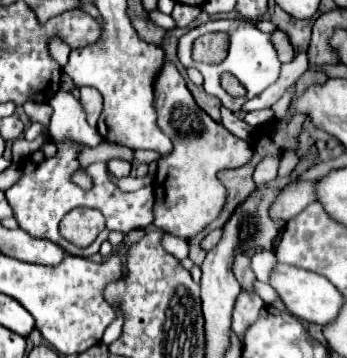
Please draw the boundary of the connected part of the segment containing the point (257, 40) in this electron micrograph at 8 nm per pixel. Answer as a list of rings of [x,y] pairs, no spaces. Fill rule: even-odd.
[[[232,18],[232,20],[210,20],[210,22],[206,22],[206,24],[202,24],[202,26],[190,30],[188,34],[184,34],[184,36],[180,38],[180,44],[178,44],[178,58],[180,58],[180,62],[182,62],[186,68],[190,68],[190,66],[198,68],[198,70],[202,72],[202,76],[204,76],[204,90],[206,90],[210,96],[220,98],[220,102],[222,102],[228,110],[232,110],[232,112],[240,112],[240,108],[244,106],[244,102],[248,102],[248,100],[254,98],[256,94],[264,92],[270,84],[274,84],[274,82],[280,78],[280,60],[278,60],[276,48],[272,48],[270,34],[264,34],[264,32],[260,32],[254,24],[244,22],[244,20],[240,22],[240,20],[236,20],[236,18]],[[206,32],[226,32],[226,34],[230,36],[228,58],[226,58],[224,62],[220,62],[220,64],[202,64],[202,62],[192,60],[192,42],[194,42],[198,36],[206,34]],[[222,72],[230,72],[230,74],[234,74],[234,76],[240,80],[240,84],[246,88],[246,96],[244,96],[244,98],[232,98],[228,92],[224,92],[224,88],[220,86],[220,74],[222,74]]]

